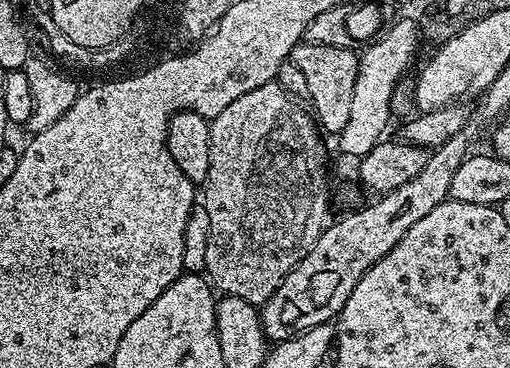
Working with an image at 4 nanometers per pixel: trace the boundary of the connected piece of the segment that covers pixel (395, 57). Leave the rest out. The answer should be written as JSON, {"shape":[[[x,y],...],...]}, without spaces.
{"shape":[[[403,18],[388,25],[368,45],[367,51],[359,54],[359,71],[357,72],[357,84],[353,88],[353,104],[349,108],[349,121],[345,128],[337,136],[339,146],[352,160],[364,158],[376,144],[384,141],[387,125],[393,122],[390,112],[390,101],[393,88],[408,77],[407,69],[415,62],[415,53],[421,43],[420,27],[416,19]]]}

